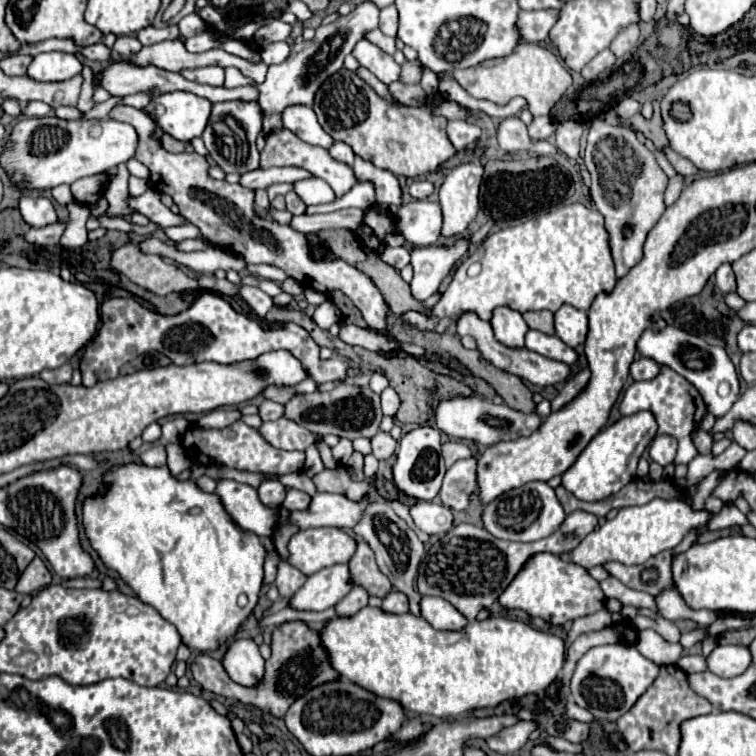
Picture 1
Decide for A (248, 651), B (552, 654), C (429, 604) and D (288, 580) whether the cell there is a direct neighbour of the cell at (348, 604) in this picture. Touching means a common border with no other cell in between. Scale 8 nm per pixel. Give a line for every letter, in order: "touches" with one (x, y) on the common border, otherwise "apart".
A: apart
B: touches (351, 616)
C: apart
D: apart

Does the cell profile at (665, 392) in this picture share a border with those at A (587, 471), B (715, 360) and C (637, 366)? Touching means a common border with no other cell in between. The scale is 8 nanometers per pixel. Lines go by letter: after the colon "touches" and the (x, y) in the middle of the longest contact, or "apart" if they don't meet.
A: touches (647, 411)
B: touches (687, 381)
C: touches (651, 378)

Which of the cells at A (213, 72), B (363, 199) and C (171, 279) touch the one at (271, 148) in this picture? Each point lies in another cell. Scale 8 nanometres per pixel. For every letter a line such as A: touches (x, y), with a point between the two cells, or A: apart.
A: apart
B: touches (347, 192)
C: apart

